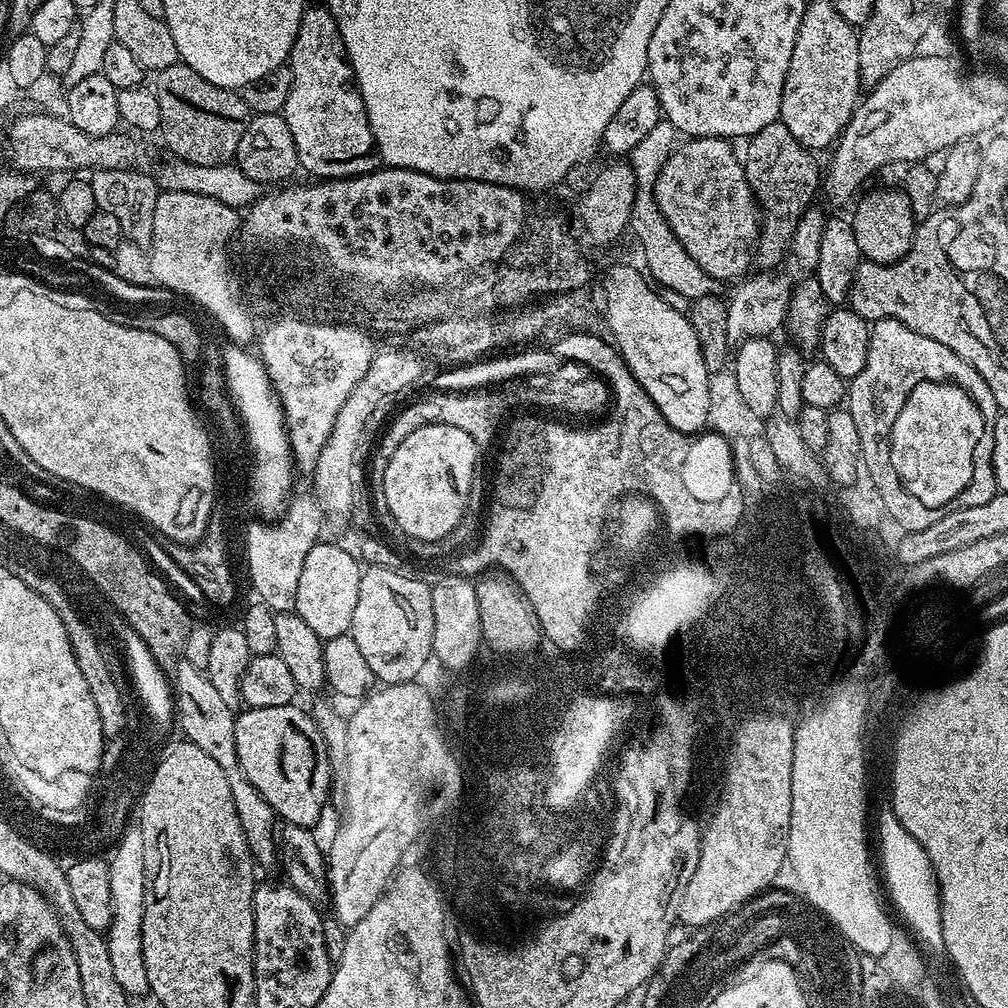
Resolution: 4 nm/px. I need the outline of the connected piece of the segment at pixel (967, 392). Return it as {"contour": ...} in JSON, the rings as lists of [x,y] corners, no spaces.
{"contour":[[[980,374],[972,376],[972,380],[960,380],[960,376],[920,376],[916,380],[902,410],[891,426],[891,438],[889,440],[891,466],[899,478],[900,486],[906,490],[912,498],[918,502],[936,509],[965,490],[973,478],[974,450],[982,434],[988,431],[986,418],[983,416],[984,408],[980,408],[980,400],[972,396],[972,392],[989,392],[985,380]]]}

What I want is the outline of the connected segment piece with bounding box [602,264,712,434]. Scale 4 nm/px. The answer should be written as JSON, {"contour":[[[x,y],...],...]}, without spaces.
{"contour":[[[616,264],[609,270],[602,289],[603,327],[606,332],[608,328],[607,335],[620,351],[624,365],[656,403],[666,422],[679,432],[699,433],[708,420],[712,392],[708,389],[710,373],[706,370],[706,362],[702,362],[694,326],[683,311],[664,301],[663,295],[639,270],[628,264]]]}

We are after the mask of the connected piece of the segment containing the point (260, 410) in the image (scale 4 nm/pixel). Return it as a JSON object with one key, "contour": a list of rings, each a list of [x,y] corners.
{"contour":[[[232,344],[227,345],[224,352],[228,397],[243,424],[245,437],[250,438],[250,452],[252,448],[252,456],[256,459],[256,465],[252,468],[250,504],[264,515],[261,517],[276,518],[283,513],[293,491],[294,457],[288,441],[288,428],[284,424],[284,408],[280,405],[280,399],[276,397],[264,364],[255,351],[247,352],[246,349]]]}

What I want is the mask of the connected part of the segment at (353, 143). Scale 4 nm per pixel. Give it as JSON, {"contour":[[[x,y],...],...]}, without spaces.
{"contour":[[[327,6],[305,7],[286,66],[292,71],[292,81],[290,98],[286,98],[282,115],[286,126],[290,126],[290,134],[294,137],[300,168],[303,171],[313,172],[316,175],[313,177],[316,178],[347,178],[375,172],[378,167],[378,156],[372,143],[372,131],[368,125],[366,106],[362,102],[362,94],[356,85],[356,75],[353,74],[348,61],[346,46],[338,30],[338,22],[334,22]]]}

